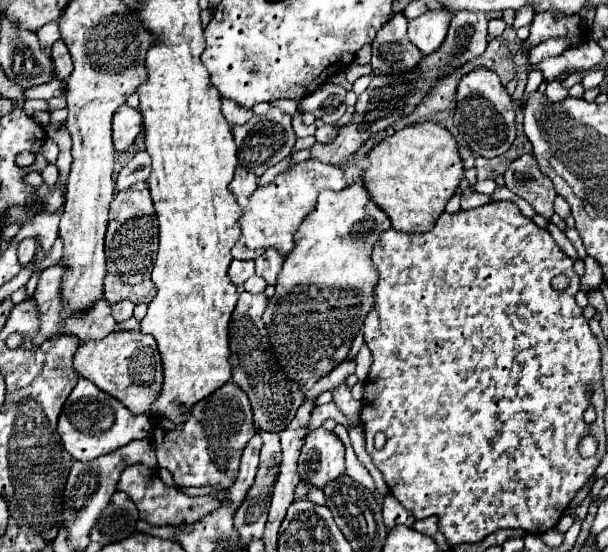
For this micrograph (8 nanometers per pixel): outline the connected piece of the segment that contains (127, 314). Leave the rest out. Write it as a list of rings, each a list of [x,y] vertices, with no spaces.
[[[126,300],[126,302],[116,302],[116,304],[112,304],[110,308],[112,308],[114,320],[116,320],[116,322],[122,322],[122,320],[132,318],[132,308],[134,308],[134,304],[132,304],[130,300]]]

